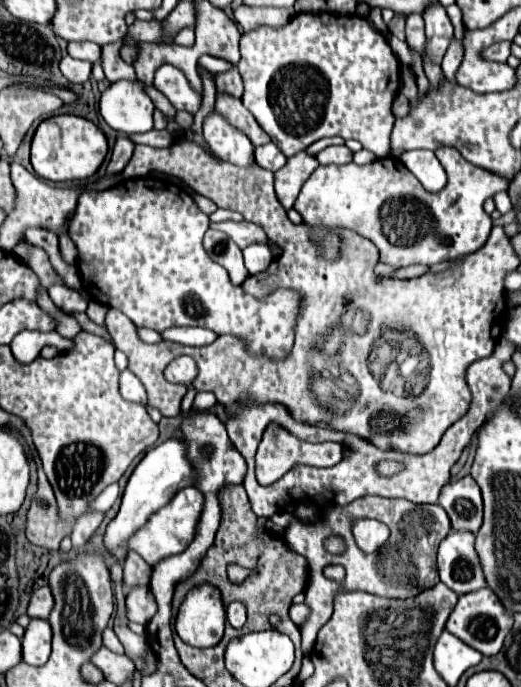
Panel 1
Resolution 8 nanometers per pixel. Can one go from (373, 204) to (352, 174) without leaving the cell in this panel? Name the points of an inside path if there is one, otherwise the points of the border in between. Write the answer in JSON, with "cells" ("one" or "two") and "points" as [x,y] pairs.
{"cells":"one","points":[[358,194]]}

